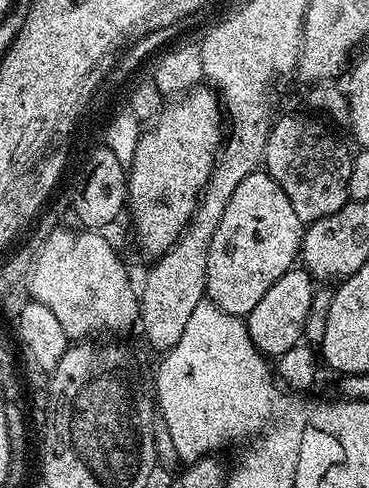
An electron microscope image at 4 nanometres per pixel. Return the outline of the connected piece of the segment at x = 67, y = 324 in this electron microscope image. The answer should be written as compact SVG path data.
M93 229L82 230L75 239L68 234L53 236L44 252L40 254L40 266L34 273L32 280L35 283L36 302L47 305L59 325L68 333L70 340L85 341L90 337L101 337L104 331L129 331L134 330L139 319L139 295L135 290L135 283L129 280L117 251L104 239L104 234Z

